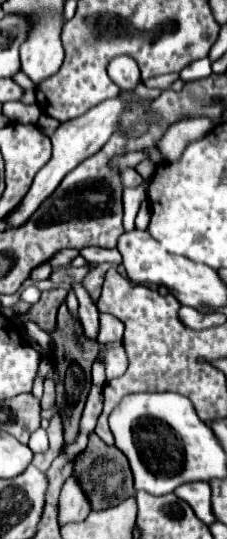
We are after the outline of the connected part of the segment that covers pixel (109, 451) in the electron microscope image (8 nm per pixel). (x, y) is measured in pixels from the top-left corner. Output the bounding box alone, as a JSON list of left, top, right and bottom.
[74,434,134,510]

